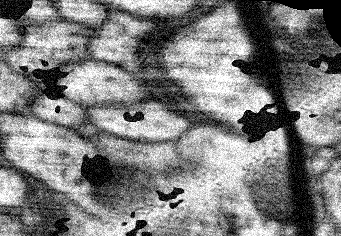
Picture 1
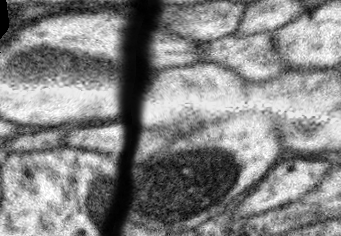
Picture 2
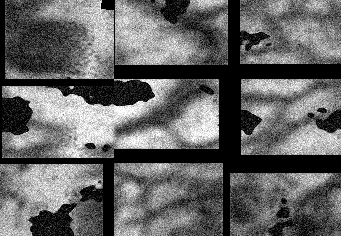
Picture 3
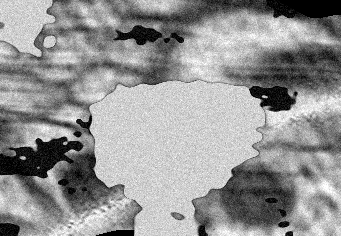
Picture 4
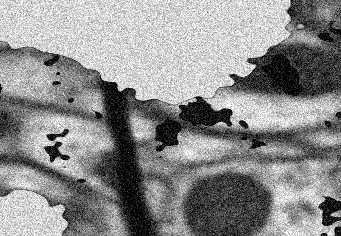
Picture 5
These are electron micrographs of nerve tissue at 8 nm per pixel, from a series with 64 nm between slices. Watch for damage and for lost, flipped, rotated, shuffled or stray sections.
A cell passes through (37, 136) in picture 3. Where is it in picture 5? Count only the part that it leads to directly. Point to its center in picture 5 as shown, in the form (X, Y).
(332, 138)

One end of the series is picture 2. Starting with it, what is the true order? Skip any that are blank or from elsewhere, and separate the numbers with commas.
2, 4, 5, 1, 3

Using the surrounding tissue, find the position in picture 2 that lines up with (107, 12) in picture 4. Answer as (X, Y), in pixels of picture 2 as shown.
(212, 19)

